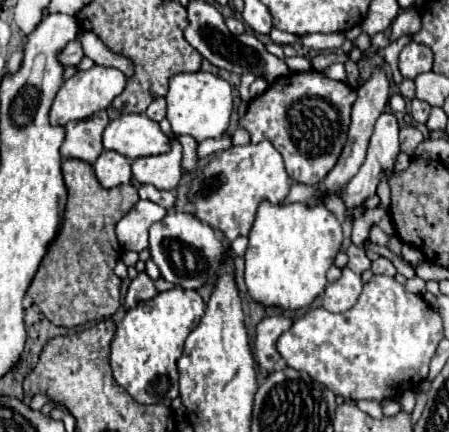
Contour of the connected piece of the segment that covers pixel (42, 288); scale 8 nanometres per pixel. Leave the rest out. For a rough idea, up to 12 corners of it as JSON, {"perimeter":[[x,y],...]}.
{"perimeter":[[62,162],[64,220],[30,288],[56,326],[120,308],[114,226],[140,200]]}

